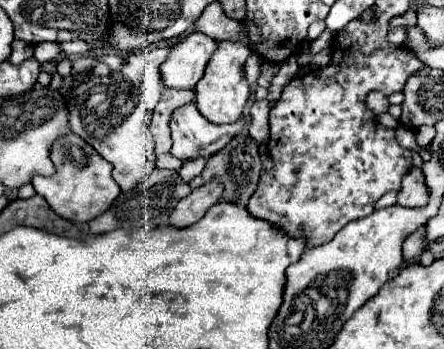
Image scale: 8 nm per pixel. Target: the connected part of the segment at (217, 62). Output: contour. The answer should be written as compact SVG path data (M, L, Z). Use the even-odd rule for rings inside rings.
M218 41L218 51L210 59L204 77L198 81L198 85L194 89L196 107L210 123L216 123L216 125L234 123L242 115L244 105L250 97L250 87L244 77L244 61L248 55L250 55L250 47L230 43L230 41Z

